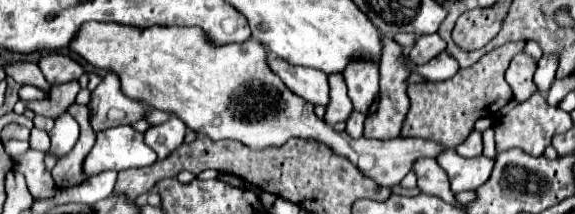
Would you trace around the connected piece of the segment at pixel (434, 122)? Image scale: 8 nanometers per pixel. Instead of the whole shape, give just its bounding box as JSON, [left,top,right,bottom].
[401,41,525,149]

